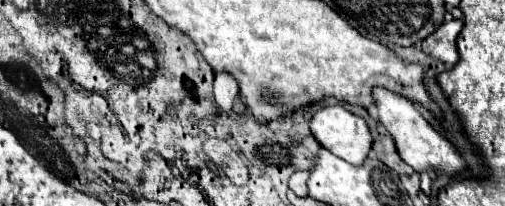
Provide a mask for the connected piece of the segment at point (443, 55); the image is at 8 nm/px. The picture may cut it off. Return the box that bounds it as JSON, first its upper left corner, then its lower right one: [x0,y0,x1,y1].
[423,19,463,67]

